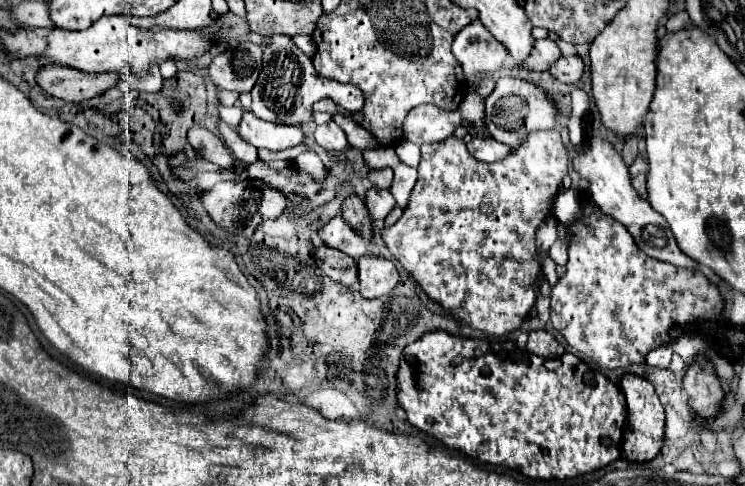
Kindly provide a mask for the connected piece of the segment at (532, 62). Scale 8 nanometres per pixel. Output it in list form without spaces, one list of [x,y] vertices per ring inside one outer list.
[[[541,39],[541,41],[535,41],[529,57],[519,67],[529,69],[529,71],[547,71],[549,65],[553,61],[557,61],[557,57],[561,57],[561,53],[559,53],[555,41]]]

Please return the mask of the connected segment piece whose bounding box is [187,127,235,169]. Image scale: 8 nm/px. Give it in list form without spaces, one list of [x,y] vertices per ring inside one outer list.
[[[191,127],[189,135],[187,135],[191,147],[207,161],[219,165],[221,169],[233,169],[235,161],[231,151],[205,127]]]

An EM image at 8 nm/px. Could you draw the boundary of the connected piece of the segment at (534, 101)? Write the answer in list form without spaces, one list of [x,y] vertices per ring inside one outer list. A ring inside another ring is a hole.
[[[503,77],[497,81],[493,93],[485,99],[485,123],[493,139],[509,145],[511,149],[519,147],[531,131],[547,131],[557,125],[557,101],[551,99],[539,85],[523,79]]]

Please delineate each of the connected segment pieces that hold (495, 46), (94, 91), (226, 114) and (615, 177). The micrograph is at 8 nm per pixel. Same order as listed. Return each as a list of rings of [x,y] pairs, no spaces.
[[[473,21],[457,33],[453,55],[461,63],[465,75],[493,75],[503,67],[507,49],[485,29],[485,25],[481,25],[481,21]]]
[[[49,65],[37,73],[37,83],[45,93],[71,103],[81,103],[85,99],[103,95],[119,81],[119,73],[85,73],[65,65]]]
[[[219,103],[219,119],[225,121],[229,127],[233,127],[237,131],[237,125],[241,121],[241,115],[243,115],[243,109],[241,107],[223,107]]]
[[[593,135],[583,145],[583,153],[575,155],[575,171],[579,173],[579,177],[589,179],[589,183],[591,183],[589,193],[591,193],[593,201],[599,205],[599,209],[603,213],[607,213],[609,217],[613,217],[615,221],[619,221],[621,225],[625,225],[627,231],[633,235],[637,247],[645,255],[659,259],[659,261],[665,261],[665,263],[671,263],[671,265],[681,267],[681,269],[697,269],[699,267],[697,261],[693,261],[691,257],[687,257],[679,249],[667,221],[645,199],[637,197],[635,189],[631,187],[631,181],[629,181],[629,169],[609,141]]]

